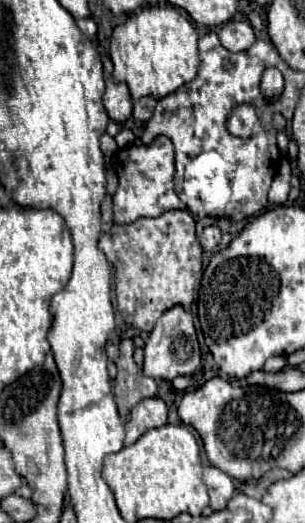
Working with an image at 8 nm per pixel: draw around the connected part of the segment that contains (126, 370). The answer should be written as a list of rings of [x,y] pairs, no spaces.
[[[123,340],[119,344],[119,360],[117,360],[117,378],[113,386],[117,412],[121,422],[127,422],[133,406],[145,398],[157,394],[157,382],[153,378],[145,378],[141,368],[137,368],[133,360],[133,342]]]

